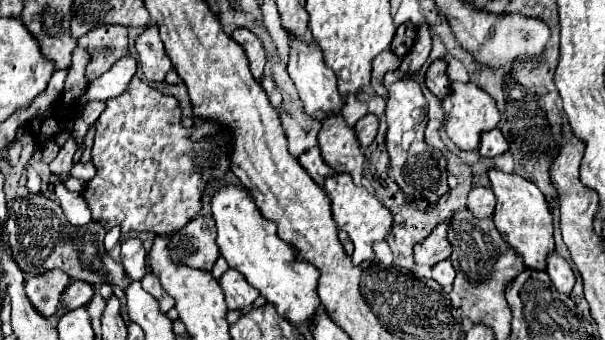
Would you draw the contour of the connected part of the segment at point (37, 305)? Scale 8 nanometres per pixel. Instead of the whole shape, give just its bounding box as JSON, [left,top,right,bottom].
[26,269,68,317]

